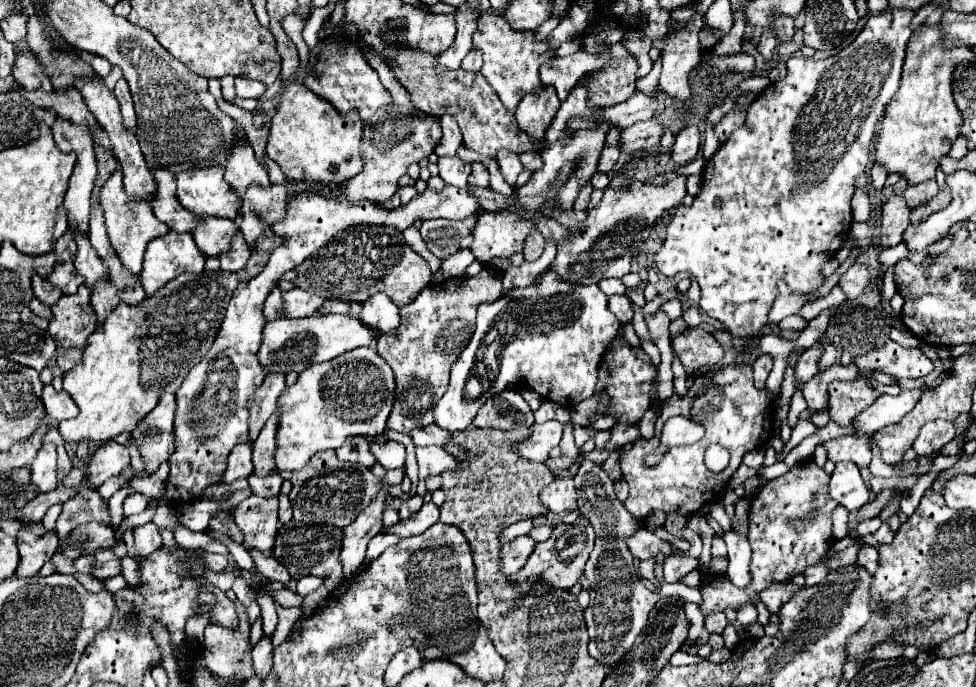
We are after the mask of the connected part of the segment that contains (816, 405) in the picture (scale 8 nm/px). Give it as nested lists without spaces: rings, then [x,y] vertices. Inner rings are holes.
[[[820,372],[808,384],[804,384],[802,394],[804,394],[804,398],[808,402],[808,410],[812,414],[828,410],[828,384],[830,382],[834,382],[834,374],[832,372]]]

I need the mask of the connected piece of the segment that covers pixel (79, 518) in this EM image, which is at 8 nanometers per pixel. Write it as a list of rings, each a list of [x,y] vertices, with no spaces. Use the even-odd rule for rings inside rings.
[[[84,488],[62,504],[62,514],[56,522],[58,538],[64,540],[72,528],[76,528],[78,524],[84,524],[88,520],[110,522],[110,512],[96,490]]]

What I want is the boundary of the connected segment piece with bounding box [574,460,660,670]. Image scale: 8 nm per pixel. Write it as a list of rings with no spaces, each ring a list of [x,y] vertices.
[[[582,460],[574,482],[580,500],[580,514],[588,518],[596,532],[596,546],[584,570],[584,576],[588,576],[592,584],[590,606],[584,610],[584,620],[590,634],[588,650],[592,658],[596,658],[608,670],[612,668],[612,664],[616,664],[616,660],[620,660],[620,656],[624,656],[624,652],[628,652],[628,648],[632,648],[648,622],[650,610],[660,600],[660,594],[648,590],[644,582],[640,582],[640,578],[636,576],[634,556],[628,552],[624,540],[632,536],[638,526],[630,512],[616,498],[614,482],[608,478],[608,474],[594,462]]]

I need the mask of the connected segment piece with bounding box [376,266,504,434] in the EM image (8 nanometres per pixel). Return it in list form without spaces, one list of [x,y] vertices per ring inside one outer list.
[[[484,266],[474,278],[460,276],[424,288],[416,300],[400,308],[402,322],[396,332],[378,338],[376,350],[394,371],[396,400],[388,418],[388,428],[408,434],[412,428],[422,428],[432,422],[432,404],[448,388],[448,368],[452,360],[468,346],[476,328],[478,304],[498,300],[502,294],[504,270]]]

